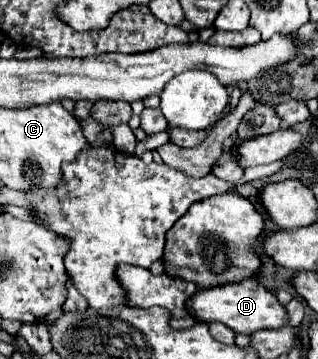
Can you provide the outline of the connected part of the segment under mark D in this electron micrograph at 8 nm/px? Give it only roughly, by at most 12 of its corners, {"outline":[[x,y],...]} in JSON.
{"outline":[[256,278],[198,290],[188,312],[238,334],[280,328],[286,310]]}

